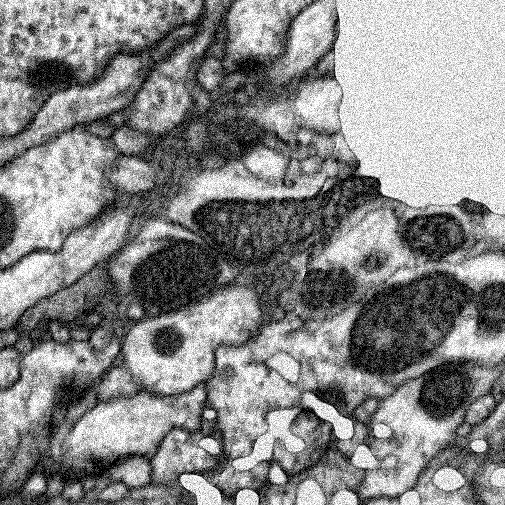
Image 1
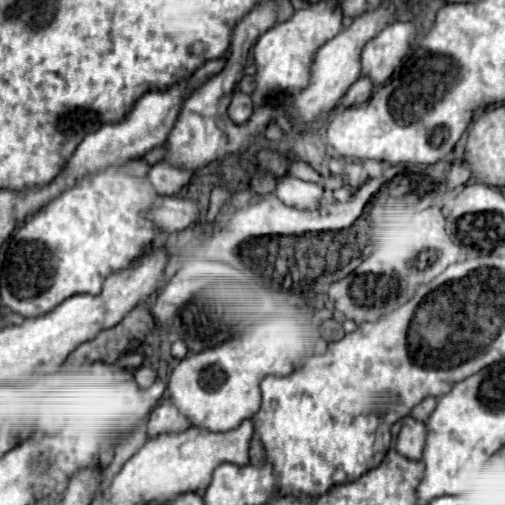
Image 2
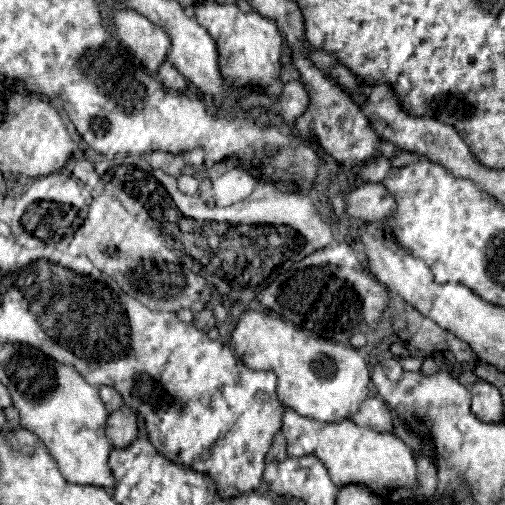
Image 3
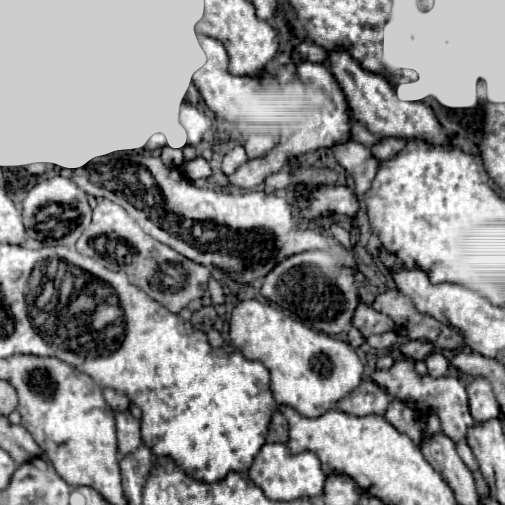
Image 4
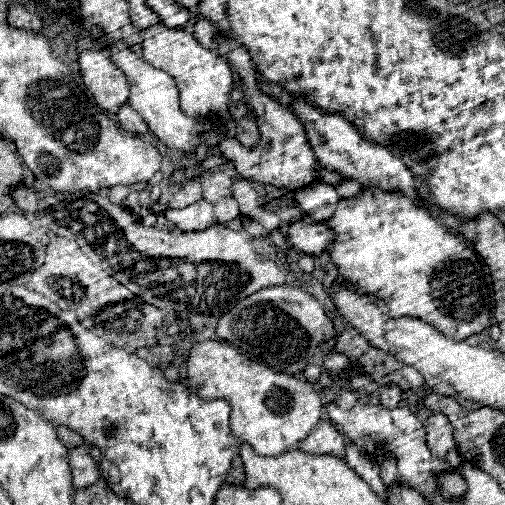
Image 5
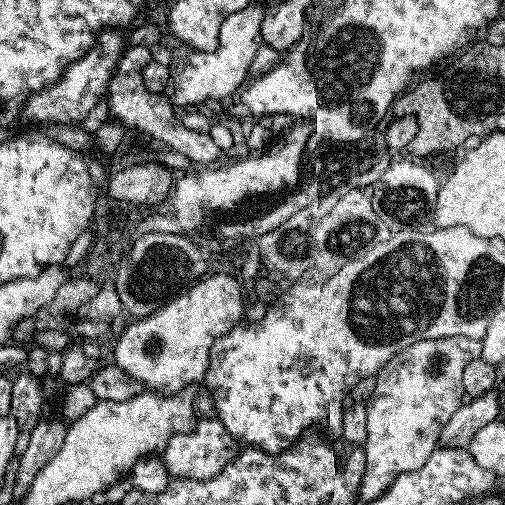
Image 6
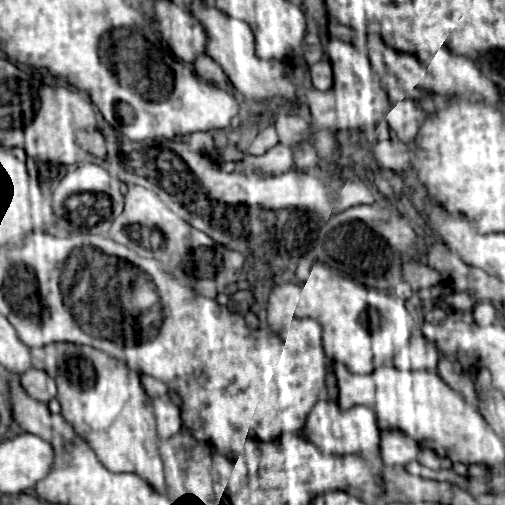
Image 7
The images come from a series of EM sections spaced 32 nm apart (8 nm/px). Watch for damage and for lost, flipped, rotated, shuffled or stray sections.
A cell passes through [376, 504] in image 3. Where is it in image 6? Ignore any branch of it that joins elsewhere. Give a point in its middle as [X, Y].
[150, 477]

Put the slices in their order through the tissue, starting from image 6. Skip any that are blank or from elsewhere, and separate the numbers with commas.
6, 4, 7, 5, 2, 1, 3

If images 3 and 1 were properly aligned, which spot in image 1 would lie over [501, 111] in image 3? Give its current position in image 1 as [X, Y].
[3, 77]

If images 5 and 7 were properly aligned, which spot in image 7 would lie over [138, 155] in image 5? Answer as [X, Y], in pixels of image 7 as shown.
[213, 102]

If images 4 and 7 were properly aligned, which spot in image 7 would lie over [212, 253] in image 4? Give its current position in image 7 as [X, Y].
[246, 236]

